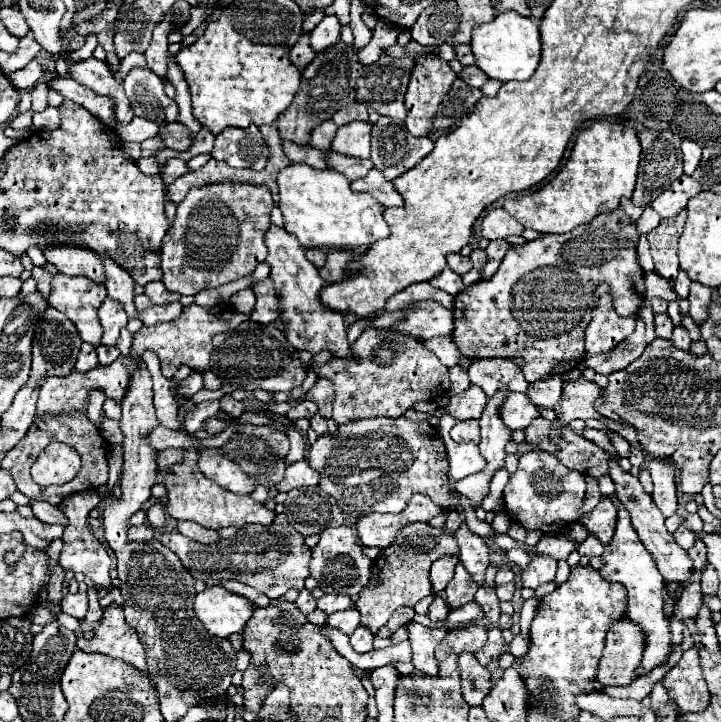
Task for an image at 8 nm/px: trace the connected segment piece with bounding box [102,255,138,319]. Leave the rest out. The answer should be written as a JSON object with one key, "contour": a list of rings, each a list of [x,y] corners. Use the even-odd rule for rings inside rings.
{"contour":[[[102,255],[102,263],[104,263],[104,271],[106,271],[106,291],[108,297],[122,303],[128,319],[138,319],[138,311],[134,305],[134,279],[130,277],[130,273],[122,267],[118,267],[110,257]]]}

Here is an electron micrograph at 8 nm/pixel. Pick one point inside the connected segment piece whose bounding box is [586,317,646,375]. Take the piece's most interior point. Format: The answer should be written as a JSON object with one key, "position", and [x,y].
{"position":[630,349]}

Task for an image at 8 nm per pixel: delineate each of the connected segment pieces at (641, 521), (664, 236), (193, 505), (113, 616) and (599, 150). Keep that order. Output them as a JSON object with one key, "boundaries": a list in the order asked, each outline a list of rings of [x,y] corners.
{"boundaries":[[[[616,461],[610,463],[610,477],[612,477],[614,485],[616,485],[614,495],[616,495],[616,497],[620,499],[620,503],[630,511],[632,525],[634,525],[634,529],[636,529],[640,541],[644,543],[644,547],[646,547],[646,549],[650,551],[650,555],[654,557],[654,561],[656,561],[656,565],[658,565],[658,571],[660,571],[660,573],[664,575],[664,579],[670,581],[670,583],[672,583],[672,581],[674,581],[674,583],[686,583],[688,577],[690,577],[690,573],[692,573],[692,559],[688,557],[688,553],[686,553],[682,547],[678,547],[678,543],[674,541],[672,533],[666,531],[662,513],[660,513],[658,507],[654,505],[652,497],[650,497],[646,491],[642,491],[642,485],[640,485],[638,477],[634,477],[634,475],[630,475],[630,473],[626,473],[626,471],[622,471],[622,467],[620,467]]],[[[686,211],[676,215],[674,219],[662,219],[656,229],[648,233],[648,241],[652,247],[652,257],[656,263],[656,273],[668,281],[674,281],[678,275],[678,237],[684,229]]],[[[184,449],[182,463],[176,463],[170,467],[164,475],[164,485],[168,489],[168,503],[166,511],[176,521],[194,521],[208,529],[222,529],[222,527],[244,527],[250,523],[258,525],[270,525],[274,521],[274,513],[266,509],[262,503],[256,503],[250,495],[234,495],[222,487],[218,487],[214,481],[206,479],[198,467],[198,451],[196,449]]],[[[116,605],[104,609],[100,623],[94,639],[78,639],[80,651],[112,655],[114,659],[134,663],[140,671],[146,671],[146,649],[142,647],[138,633],[126,623],[122,609]]],[[[596,121],[576,137],[568,163],[542,189],[506,199],[504,209],[524,227],[538,233],[566,233],[582,223],[590,223],[596,215],[612,211],[620,199],[632,197],[640,163],[640,141],[632,127],[610,121]]]]}

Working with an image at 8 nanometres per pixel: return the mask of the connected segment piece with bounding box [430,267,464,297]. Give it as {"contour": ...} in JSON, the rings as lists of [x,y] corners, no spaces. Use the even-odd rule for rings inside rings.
{"contour":[[[446,267],[442,273],[438,273],[436,277],[432,277],[430,285],[434,285],[436,289],[442,289],[446,293],[450,293],[452,297],[456,297],[464,289],[462,277],[458,273],[454,273],[450,267]]]}

